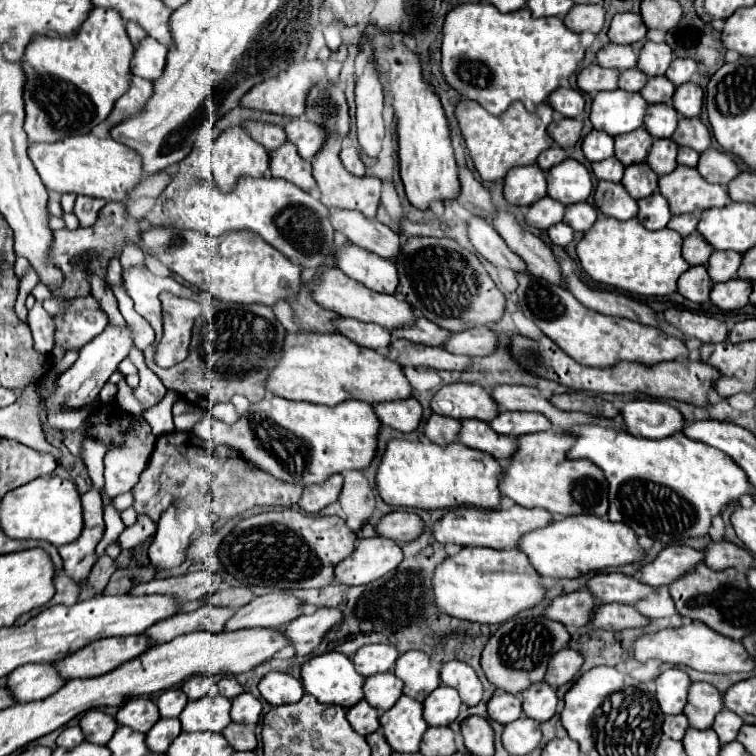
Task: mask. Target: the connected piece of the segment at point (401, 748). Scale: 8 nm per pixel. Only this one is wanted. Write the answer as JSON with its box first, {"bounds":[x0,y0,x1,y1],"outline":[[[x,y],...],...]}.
{"bounds":[379,695,429,753],"outline":[[[401,695],[397,705],[379,717],[379,723],[391,749],[399,753],[419,751],[421,737],[429,727],[423,719],[423,705],[405,695]]]}

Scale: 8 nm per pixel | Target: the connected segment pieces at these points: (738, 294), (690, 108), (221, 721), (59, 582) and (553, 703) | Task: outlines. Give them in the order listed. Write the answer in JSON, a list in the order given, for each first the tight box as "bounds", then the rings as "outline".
[{"bounds":[711,279,753,311],"outline":[[[729,279],[725,283],[715,283],[711,289],[711,303],[723,311],[735,311],[749,303],[753,283],[743,279]]]},{"bounds":[673,81,703,117],"outline":[[[687,81],[685,85],[679,85],[673,95],[673,107],[683,117],[697,117],[703,107],[701,87],[691,81]]]},{"bounds":[179,697,231,733],"outline":[[[203,697],[197,701],[189,701],[183,713],[179,715],[183,731],[211,731],[221,733],[229,723],[231,701],[227,697]]]},{"bounds":[44,575,81,608],"outline":[[[67,575],[55,577],[55,589],[57,589],[55,597],[44,608],[54,605],[75,605],[79,599],[79,593],[81,593],[81,587],[77,583],[73,583]]]},{"bounds":[521,683,557,723],"outline":[[[547,683],[531,685],[521,695],[523,695],[523,711],[529,719],[543,723],[557,713],[557,695]]]}]

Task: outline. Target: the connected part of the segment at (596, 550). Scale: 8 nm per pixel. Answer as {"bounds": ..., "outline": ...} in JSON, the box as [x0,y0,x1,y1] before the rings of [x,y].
{"bounds":[519,515,645,579],"outline":[[[573,515],[555,519],[551,525],[527,533],[519,549],[527,553],[533,567],[543,577],[563,579],[563,577],[581,577],[587,573],[597,573],[607,567],[619,567],[627,563],[639,563],[645,559],[645,549],[639,545],[635,531],[625,523],[603,521],[593,515]]]}

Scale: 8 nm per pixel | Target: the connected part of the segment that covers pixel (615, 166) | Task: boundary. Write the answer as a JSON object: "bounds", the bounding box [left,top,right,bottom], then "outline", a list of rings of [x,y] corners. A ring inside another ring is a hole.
{"bounds":[591,157,623,183],"outline":[[[609,157],[601,163],[591,163],[591,169],[595,173],[597,179],[605,179],[605,181],[613,181],[619,183],[623,179],[623,165],[621,161],[617,161],[617,157]]]}

